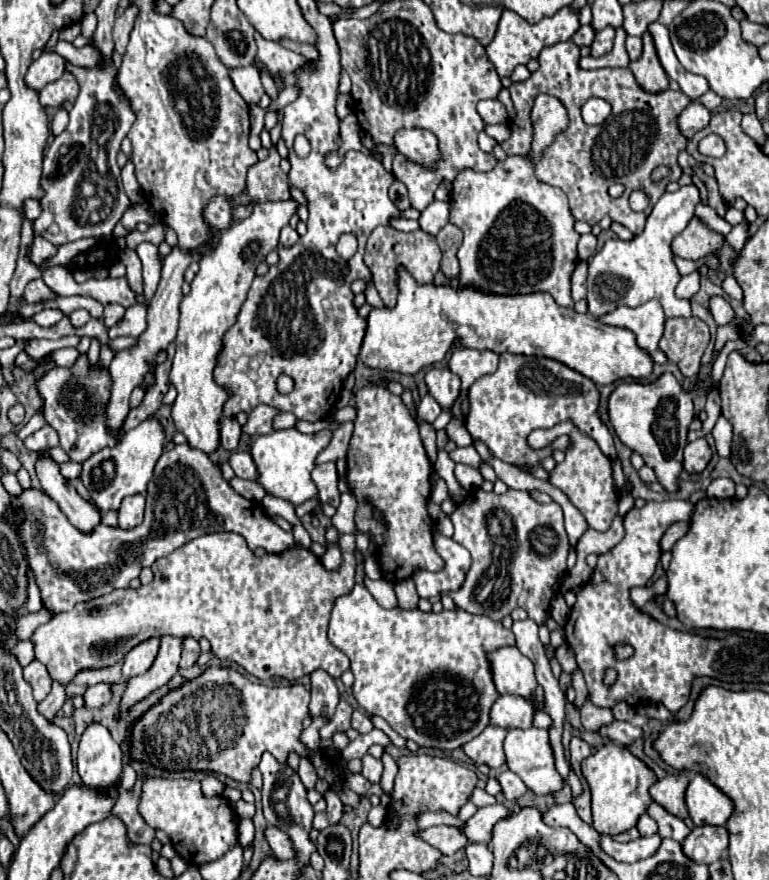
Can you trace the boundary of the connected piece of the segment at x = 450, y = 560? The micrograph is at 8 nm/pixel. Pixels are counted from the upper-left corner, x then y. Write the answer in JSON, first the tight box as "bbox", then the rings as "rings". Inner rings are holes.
{"bbox":[413,532,471,600],"rings":[[[435,532],[435,548],[445,560],[445,568],[441,572],[427,572],[417,570],[413,574],[413,582],[417,586],[419,596],[425,596],[427,600],[441,596],[443,592],[455,592],[465,582],[465,572],[469,572],[471,556],[467,548],[457,544],[451,538],[441,536]]]}

